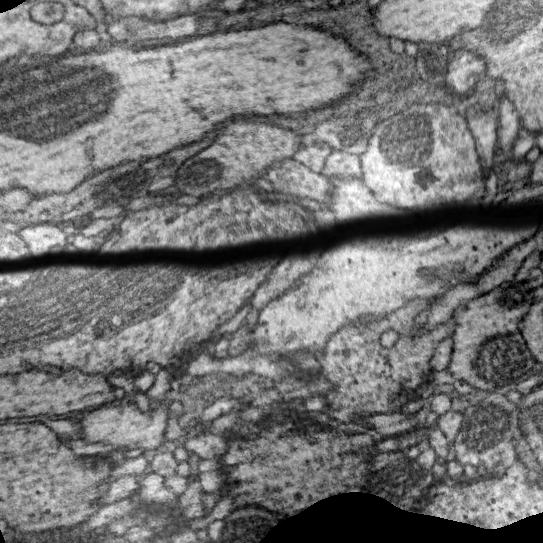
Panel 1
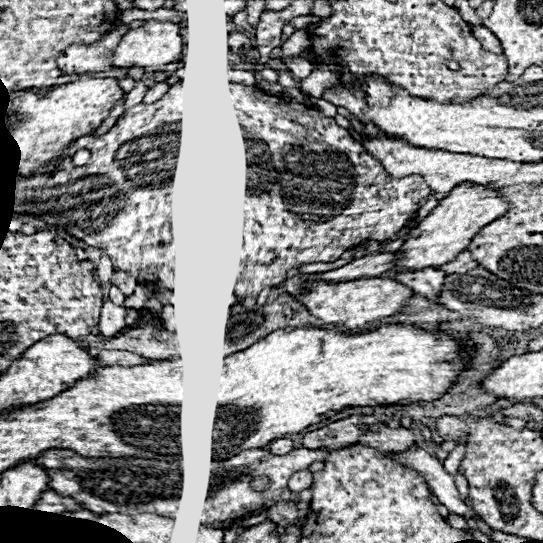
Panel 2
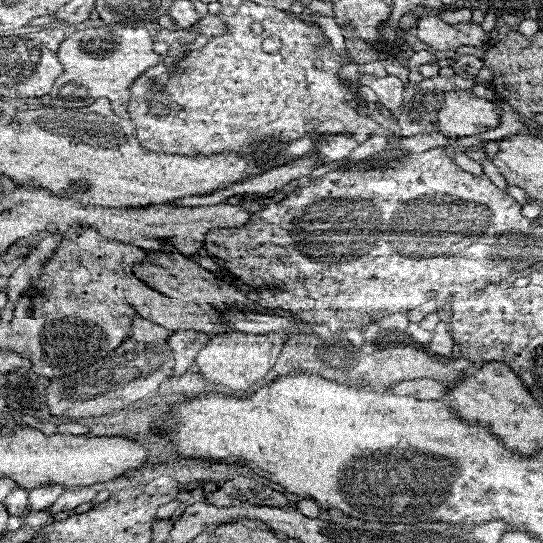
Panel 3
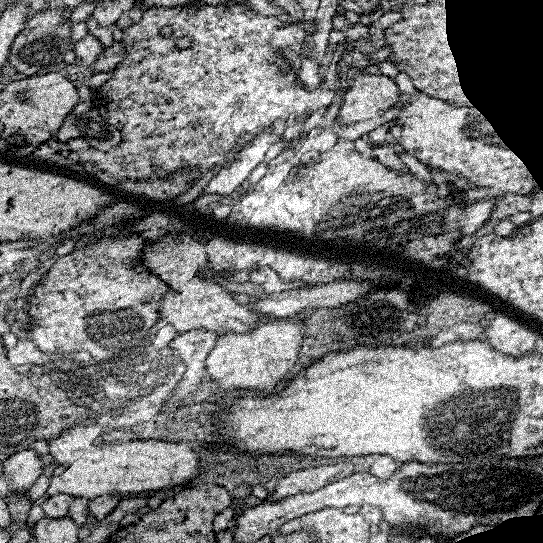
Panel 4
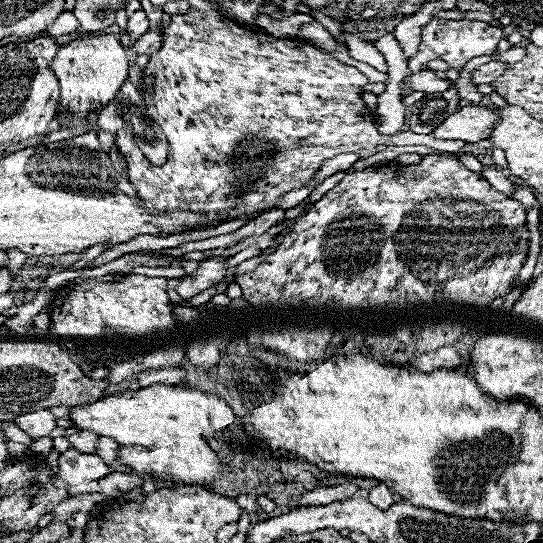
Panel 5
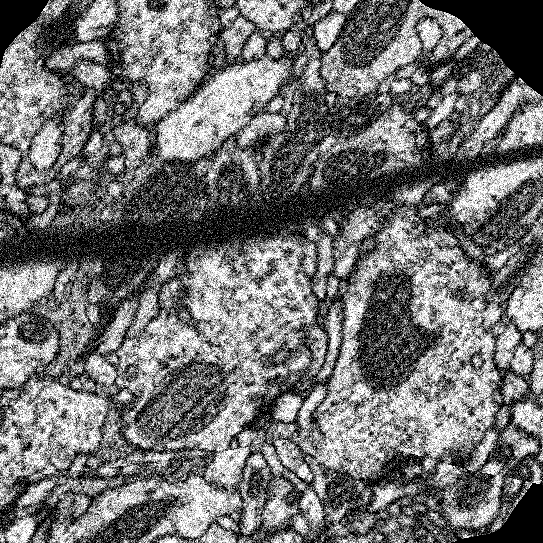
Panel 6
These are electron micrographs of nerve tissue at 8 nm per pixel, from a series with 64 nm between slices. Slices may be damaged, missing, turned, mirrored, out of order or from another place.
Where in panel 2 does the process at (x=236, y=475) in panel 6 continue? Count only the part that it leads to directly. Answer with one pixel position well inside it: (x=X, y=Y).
(x=156, y=45)

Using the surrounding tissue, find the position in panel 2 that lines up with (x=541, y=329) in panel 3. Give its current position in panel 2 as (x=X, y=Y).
(x=14, y=301)

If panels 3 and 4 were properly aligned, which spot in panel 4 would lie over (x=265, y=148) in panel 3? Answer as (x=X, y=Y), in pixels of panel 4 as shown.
(x=214, y=145)

